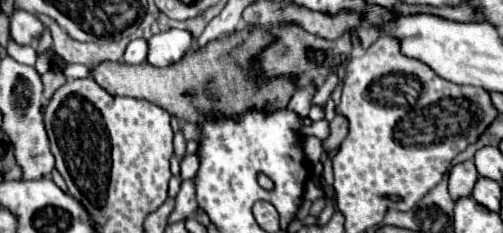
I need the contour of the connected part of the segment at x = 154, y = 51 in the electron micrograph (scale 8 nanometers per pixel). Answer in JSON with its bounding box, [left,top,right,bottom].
[147,30,193,66]

